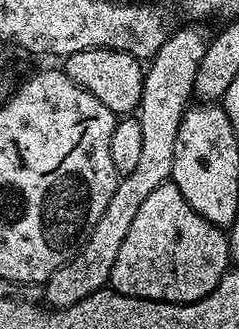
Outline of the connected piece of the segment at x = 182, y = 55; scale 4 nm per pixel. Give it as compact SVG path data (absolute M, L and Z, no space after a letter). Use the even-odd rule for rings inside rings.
M186 25L190 26L177 27L171 33L154 57L149 59L142 75L142 95L136 111L140 124L141 151L136 168L119 177L118 186L112 192L112 200L108 200L108 208L104 208L104 216L96 220L96 228L92 228L73 258L52 272L52 276L44 283L47 307L66 310L109 283L112 264L116 264L120 244L124 244L124 236L128 236L128 227L132 225L140 204L144 204L144 200L148 200L148 195L160 188L160 184L171 181L174 137L178 135L182 115L191 105L196 68L200 68L208 41L201 30L194 27L197 25Z

